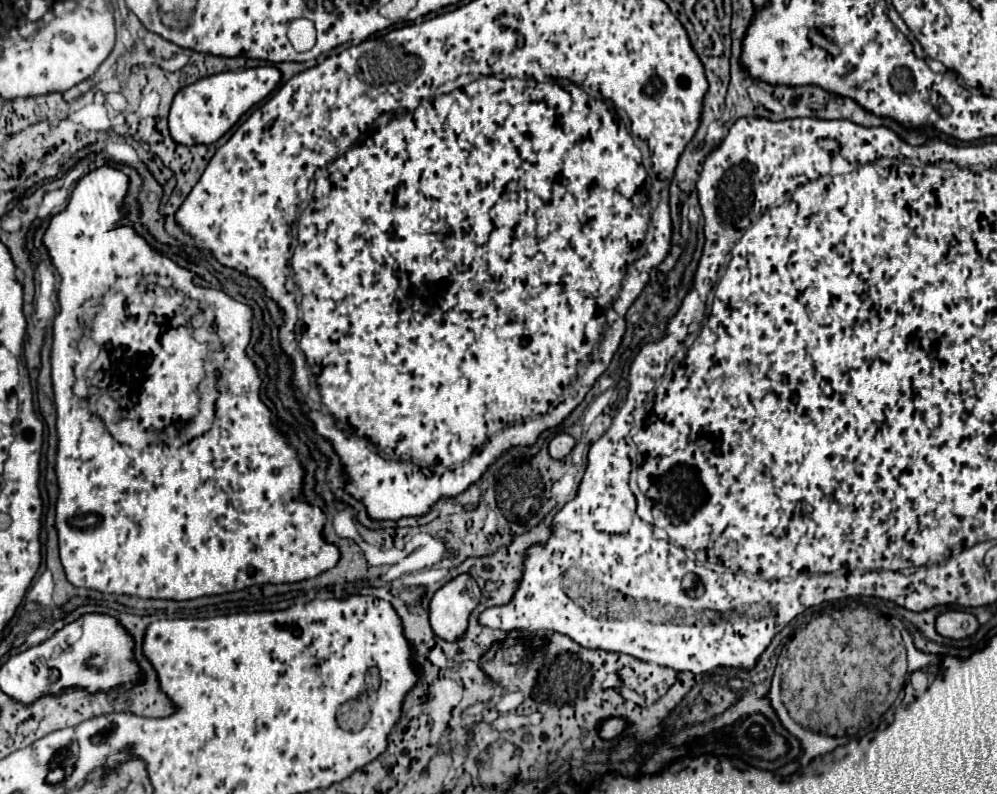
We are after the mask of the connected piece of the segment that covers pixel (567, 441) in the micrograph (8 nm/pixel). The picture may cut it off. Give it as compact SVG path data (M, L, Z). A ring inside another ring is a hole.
M560 433L560 435L556 435L556 437L550 441L548 449L550 449L550 455L552 455L554 459L564 459L566 455L570 455L570 451L574 449L574 445L576 445L574 437L570 437L570 435L566 435L566 433Z

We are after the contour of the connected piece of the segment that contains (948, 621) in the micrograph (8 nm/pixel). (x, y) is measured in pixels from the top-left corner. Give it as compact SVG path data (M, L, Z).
M948 611L942 613L936 621L936 631L948 639L966 639L978 631L980 623L972 613L966 611Z

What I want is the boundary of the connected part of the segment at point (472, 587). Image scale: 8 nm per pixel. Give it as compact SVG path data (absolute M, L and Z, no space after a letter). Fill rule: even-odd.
M470 575L446 583L430 601L432 631L444 641L458 641L468 629L468 617L480 603L480 587Z

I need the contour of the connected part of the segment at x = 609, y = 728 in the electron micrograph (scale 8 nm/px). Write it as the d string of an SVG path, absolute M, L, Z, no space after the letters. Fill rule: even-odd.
M608 717L608 719L604 719L600 723L598 735L600 735L600 739L610 741L610 739L616 739L626 727L628 727L628 721L626 719L622 719L622 717Z

